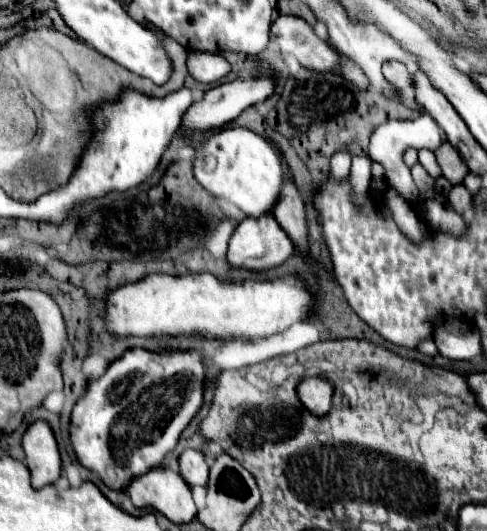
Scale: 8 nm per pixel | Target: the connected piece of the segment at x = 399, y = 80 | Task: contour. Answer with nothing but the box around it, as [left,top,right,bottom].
[384,61,414,91]

